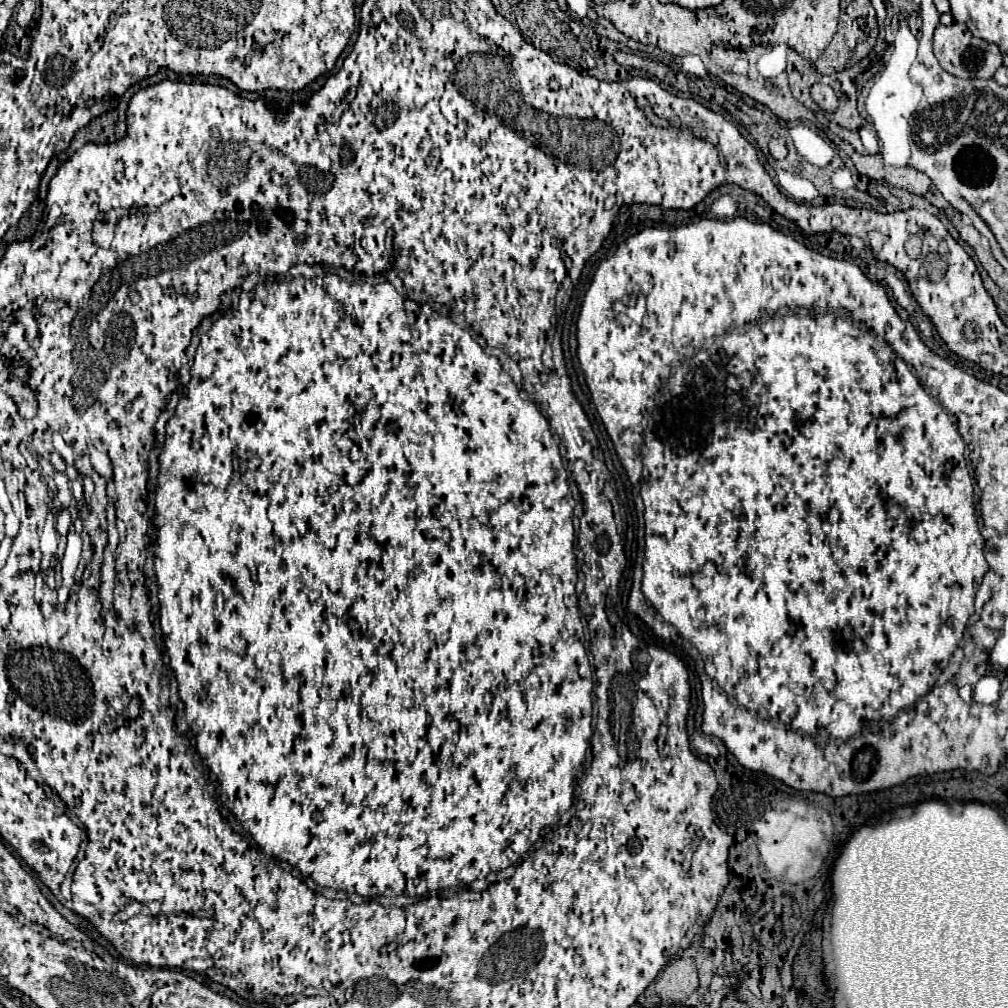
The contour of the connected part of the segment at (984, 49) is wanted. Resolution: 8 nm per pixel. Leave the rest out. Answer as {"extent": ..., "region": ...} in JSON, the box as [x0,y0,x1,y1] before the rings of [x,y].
{"extent":[934,23,1002,79],"region":[[[952,23],[950,27],[946,27],[946,25],[936,27],[934,55],[936,55],[942,69],[946,69],[948,73],[962,77],[962,79],[972,79],[972,77],[990,79],[990,77],[994,77],[996,69],[1002,65],[1002,53],[998,49],[998,45],[974,37],[964,23]]]}

